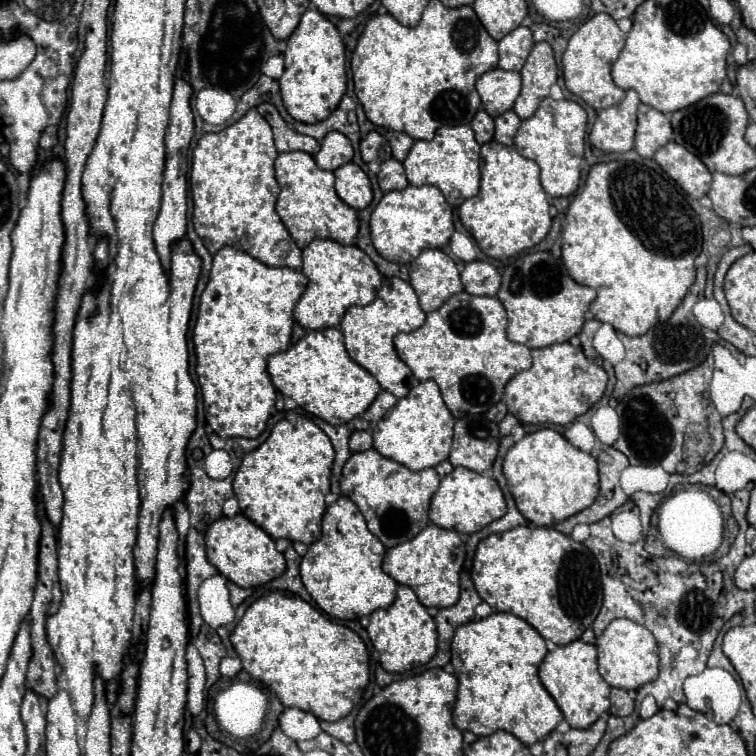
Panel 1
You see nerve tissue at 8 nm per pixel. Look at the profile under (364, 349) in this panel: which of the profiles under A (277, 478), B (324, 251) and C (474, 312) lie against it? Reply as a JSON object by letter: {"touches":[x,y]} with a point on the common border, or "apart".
{"A":"apart","B":{"touches":[361,305]},"C":{"touches":[397,352]}}

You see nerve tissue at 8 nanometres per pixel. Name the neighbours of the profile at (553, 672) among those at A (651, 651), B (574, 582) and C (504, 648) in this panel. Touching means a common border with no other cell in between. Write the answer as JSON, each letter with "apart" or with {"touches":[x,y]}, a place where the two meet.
{"A":{"touches":[598,667]},"B":{"touches":[569,642]},"C":{"touches":[546,689]}}

